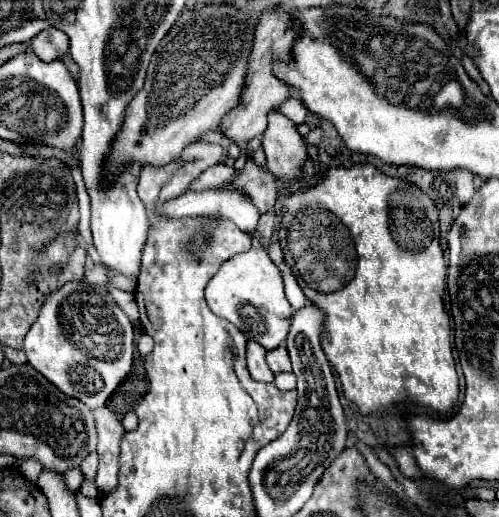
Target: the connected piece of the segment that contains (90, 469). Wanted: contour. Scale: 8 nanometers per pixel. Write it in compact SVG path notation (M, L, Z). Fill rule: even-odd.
M90 454L90 456L82 462L80 468L82 468L86 480L94 480L94 478L96 478L96 470L98 470L98 458L96 458L96 454Z

